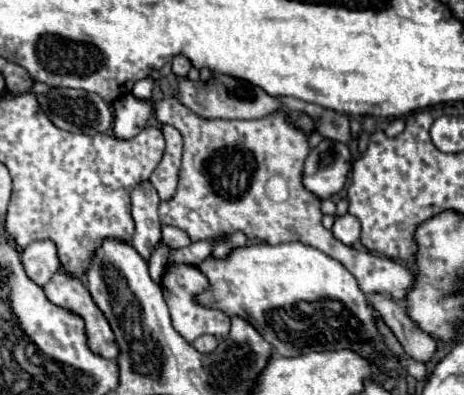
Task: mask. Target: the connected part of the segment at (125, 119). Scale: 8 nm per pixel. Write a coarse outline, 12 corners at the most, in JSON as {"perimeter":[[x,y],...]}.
{"perimeter":[[116,98],[114,136],[134,138],[152,116],[152,100]]}

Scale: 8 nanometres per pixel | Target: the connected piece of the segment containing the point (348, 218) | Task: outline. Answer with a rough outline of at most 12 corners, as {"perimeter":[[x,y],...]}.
{"perimeter":[[352,214],[334,220],[332,234],[352,246],[360,238],[360,222]]}

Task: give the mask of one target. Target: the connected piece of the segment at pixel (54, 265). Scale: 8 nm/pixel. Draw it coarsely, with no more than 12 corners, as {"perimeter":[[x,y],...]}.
{"perimeter":[[50,240],[22,250],[28,278],[46,286],[60,266]]}

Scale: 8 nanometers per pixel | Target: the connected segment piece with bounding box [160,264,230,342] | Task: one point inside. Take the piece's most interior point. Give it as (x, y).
(180, 284)

